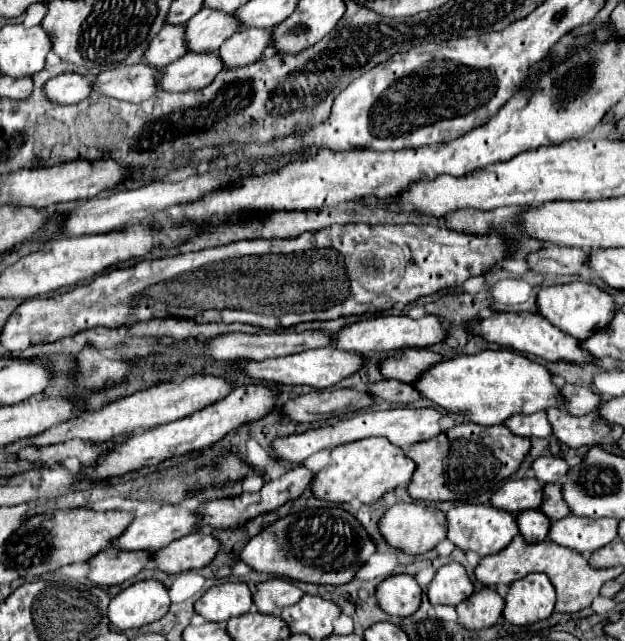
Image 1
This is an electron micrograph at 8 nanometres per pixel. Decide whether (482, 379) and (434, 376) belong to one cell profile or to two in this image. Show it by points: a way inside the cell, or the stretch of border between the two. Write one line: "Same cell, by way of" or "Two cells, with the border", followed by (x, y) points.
Same cell, by way of (458, 370)

